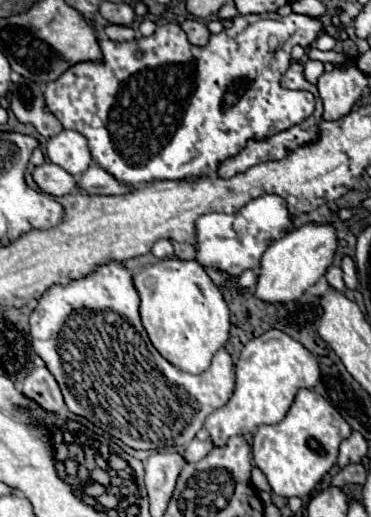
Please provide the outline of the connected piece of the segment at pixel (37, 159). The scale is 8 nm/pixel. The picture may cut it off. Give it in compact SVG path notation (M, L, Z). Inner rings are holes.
M34 150L34 154L32 154L32 158L30 158L30 162L28 162L28 166L26 168L26 174L24 174L24 178L26 178L26 182L28 182L28 186L32 189L39 190L35 182L32 182L32 172L34 166L38 166L43 164L46 160L46 156L40 150Z

